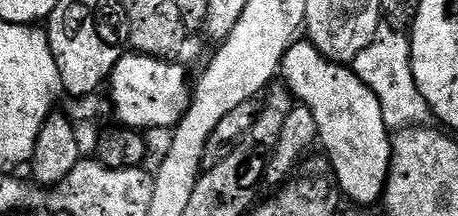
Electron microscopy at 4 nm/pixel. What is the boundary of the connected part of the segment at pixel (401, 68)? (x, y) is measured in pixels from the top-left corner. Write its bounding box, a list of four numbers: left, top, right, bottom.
[353,25,432,129]

